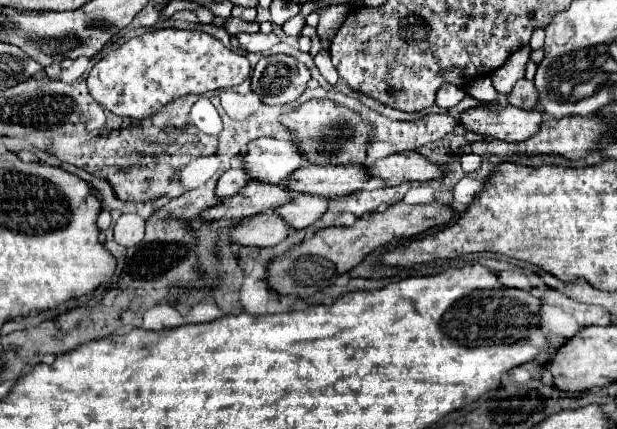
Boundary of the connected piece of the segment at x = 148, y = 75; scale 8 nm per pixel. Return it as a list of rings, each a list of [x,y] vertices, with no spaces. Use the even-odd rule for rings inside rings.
[[[164,28],[154,32],[144,32],[142,36],[130,38],[126,44],[104,56],[96,66],[90,70],[90,76],[86,80],[88,90],[92,98],[108,108],[110,112],[118,116],[130,116],[130,118],[148,118],[156,114],[162,106],[168,102],[188,96],[188,94],[204,94],[220,88],[230,88],[242,84],[250,74],[250,62],[246,56],[232,52],[226,48],[218,38],[200,32],[200,30],[176,30],[176,28]]]

